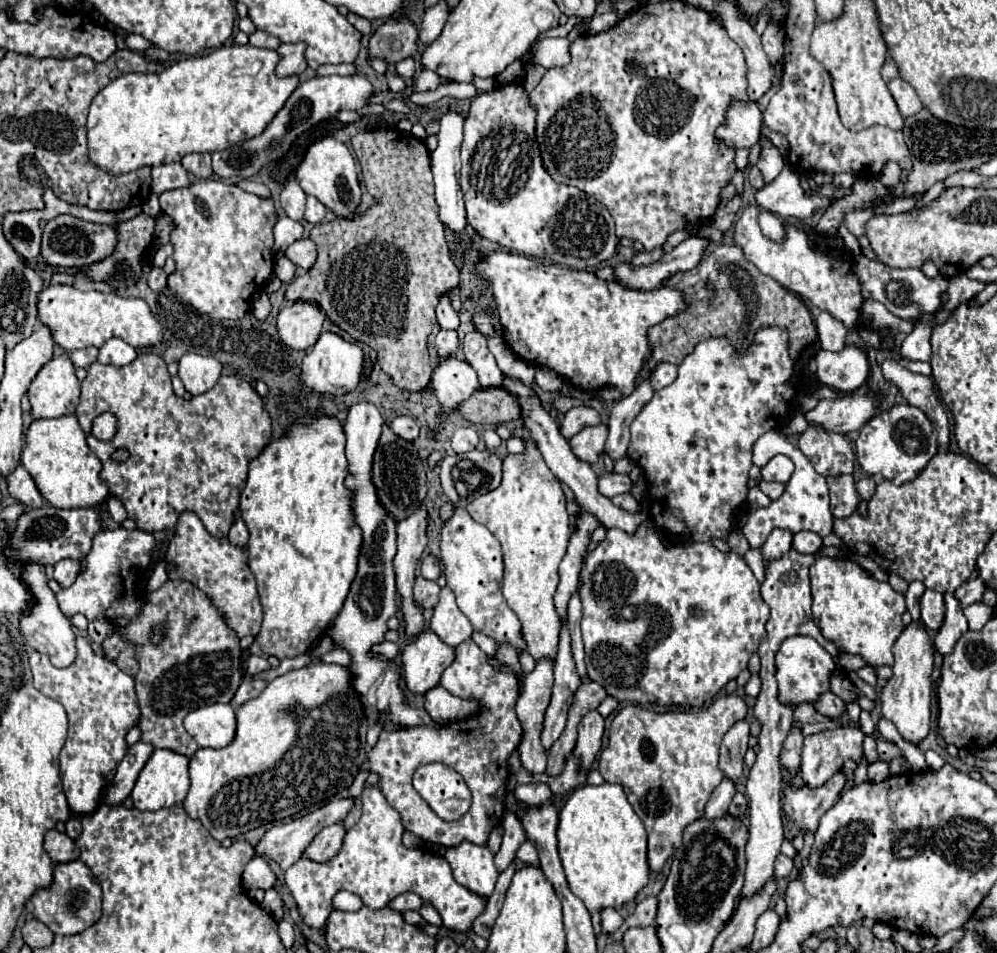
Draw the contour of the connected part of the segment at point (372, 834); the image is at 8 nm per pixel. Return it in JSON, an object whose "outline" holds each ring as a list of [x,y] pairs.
{"outline":[[[377,787],[363,789],[363,815],[357,825],[345,835],[343,847],[327,863],[313,863],[299,859],[285,873],[285,883],[297,903],[303,923],[311,929],[323,927],[333,911],[331,899],[337,891],[347,889],[363,899],[369,909],[383,909],[397,895],[413,891],[421,895],[425,903],[431,903],[443,919],[443,927],[451,931],[469,931],[473,921],[485,911],[487,899],[465,889],[453,879],[451,867],[445,857],[431,855],[421,849],[405,849],[401,843],[403,825],[399,813],[385,801]]]}

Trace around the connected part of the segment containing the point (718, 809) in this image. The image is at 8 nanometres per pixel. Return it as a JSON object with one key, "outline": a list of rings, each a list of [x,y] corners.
{"outline":[[[725,777],[721,781],[721,785],[711,793],[711,797],[709,797],[707,805],[705,805],[703,817],[705,819],[717,819],[717,817],[727,815],[727,807],[729,807],[729,803],[731,803],[731,799],[733,799],[735,793],[737,793],[735,791],[735,783]]]}

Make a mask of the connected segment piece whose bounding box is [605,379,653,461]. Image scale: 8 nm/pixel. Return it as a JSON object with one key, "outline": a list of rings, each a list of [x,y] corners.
{"outline":[[[645,379],[635,391],[623,399],[619,399],[609,415],[609,437],[605,445],[605,453],[617,461],[627,457],[629,447],[629,425],[633,417],[641,411],[641,407],[653,397],[653,389],[649,385],[649,379]]]}

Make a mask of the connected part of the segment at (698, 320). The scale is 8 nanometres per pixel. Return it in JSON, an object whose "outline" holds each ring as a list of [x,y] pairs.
{"outline":[[[717,245],[695,269],[689,269],[689,273],[673,273],[663,287],[681,289],[681,293],[685,293],[685,301],[689,301],[689,309],[685,309],[685,313],[677,313],[677,317],[667,317],[661,325],[649,327],[651,357],[641,367],[641,373],[637,373],[635,385],[649,377],[649,369],[653,369],[653,365],[663,361],[679,365],[697,343],[711,337],[725,337],[733,349],[745,353],[757,331],[765,327],[781,327],[789,335],[789,355],[793,359],[797,359],[803,349],[813,345],[817,339],[817,329],[805,303],[775,279],[759,273],[757,267],[743,257],[737,245]]]}

